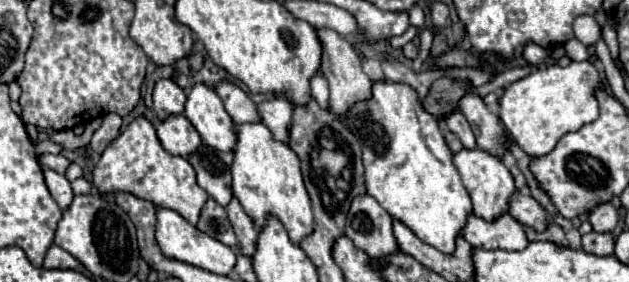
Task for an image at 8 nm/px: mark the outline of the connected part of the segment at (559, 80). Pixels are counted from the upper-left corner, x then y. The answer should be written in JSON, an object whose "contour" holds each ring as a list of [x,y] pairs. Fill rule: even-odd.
{"contour":[[[588,61],[570,63],[568,67],[548,65],[536,69],[504,89],[500,97],[500,121],[524,153],[530,157],[542,157],[554,149],[564,133],[578,131],[582,125],[596,121],[598,101],[594,91],[598,87],[602,87],[600,75]]]}

